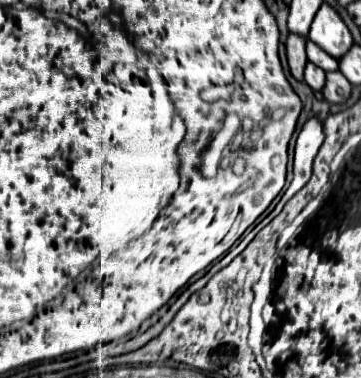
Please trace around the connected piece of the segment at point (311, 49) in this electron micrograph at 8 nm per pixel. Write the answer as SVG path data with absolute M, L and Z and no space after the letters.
M307 39L307 61L313 63L315 67L323 69L325 73L337 71L337 65L339 65L337 61L331 61L331 57L325 51L321 51L317 45L313 45L313 41L309 41L309 39Z

